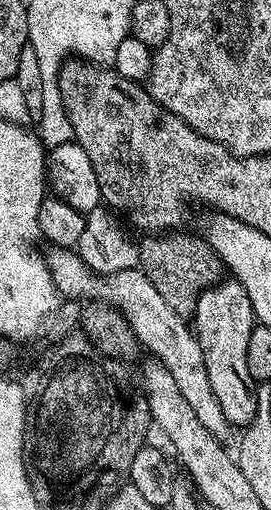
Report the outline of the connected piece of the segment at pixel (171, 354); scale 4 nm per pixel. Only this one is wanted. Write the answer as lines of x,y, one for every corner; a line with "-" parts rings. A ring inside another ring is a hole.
51,247
46,252
47,267
55,282
60,296
78,301
95,301
110,303
131,322
131,328
144,348
152,351
154,358
169,373
173,373
173,381
177,381
177,389
181,389
181,397
189,401
189,409
209,433
220,437
226,436
229,424
225,417
225,409
213,397
213,388
209,385
209,373
205,371
205,357
201,353
201,345
197,341
194,330
188,320
179,315
157,289
153,289
153,281
141,269
131,267
123,272
100,277
87,267
82,257
74,250
65,247

